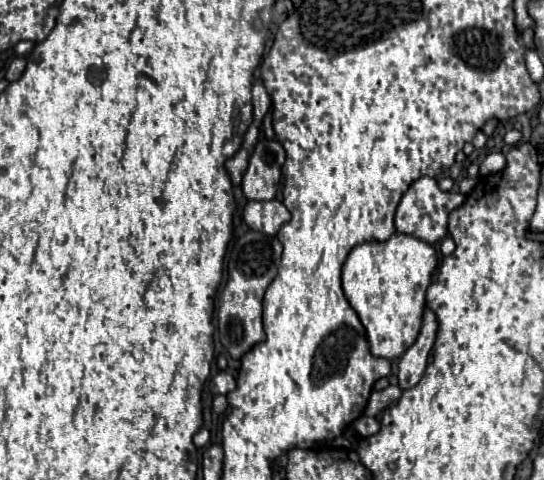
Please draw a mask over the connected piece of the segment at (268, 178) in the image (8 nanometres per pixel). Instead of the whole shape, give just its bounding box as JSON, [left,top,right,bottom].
[242,138,286,200]

